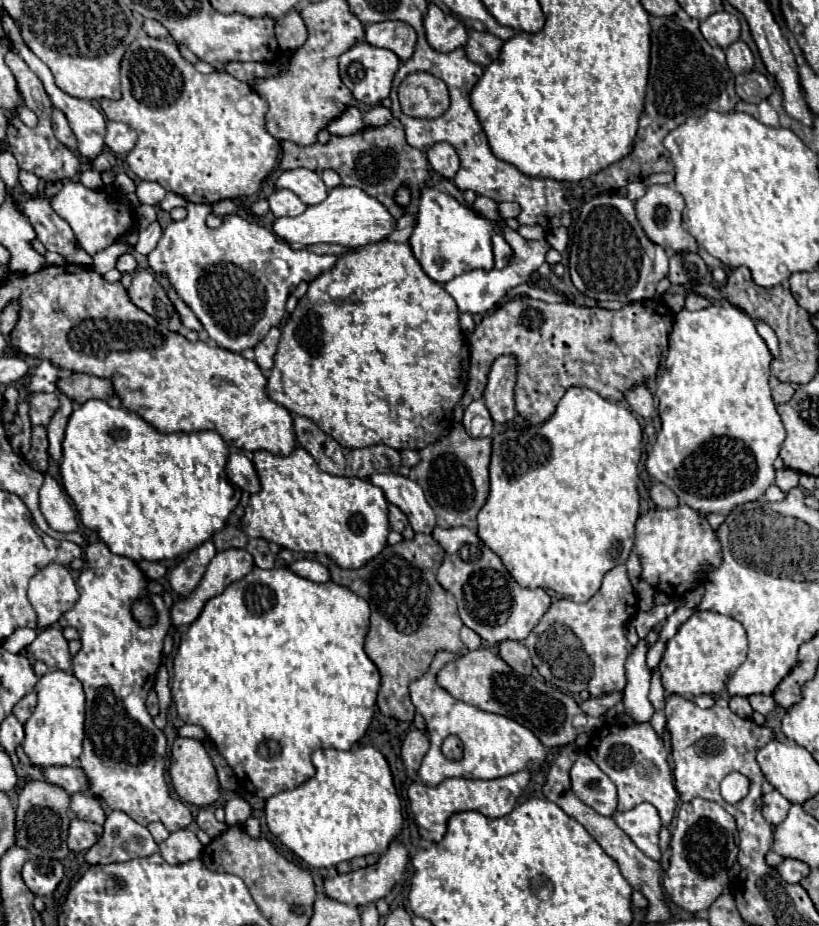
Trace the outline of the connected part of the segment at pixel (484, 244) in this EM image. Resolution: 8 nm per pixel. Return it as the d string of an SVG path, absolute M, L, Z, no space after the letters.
M423 189L419 199L419 213L415 231L409 239L411 249L421 263L423 271L437 283L447 283L457 275L473 269L493 269L493 231L499 231L495 221L477 215L471 209L461 207L451 195L439 189Z

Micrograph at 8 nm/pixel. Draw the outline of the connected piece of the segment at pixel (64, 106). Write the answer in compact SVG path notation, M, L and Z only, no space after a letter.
M13 45L13 51L19 53L19 55L25 59L25 63L31 67L31 71L41 79L43 89L45 89L45 93L49 95L53 107L65 113L65 117L67 117L67 121L69 121L69 125L71 125L71 129L73 129L73 133L75 133L75 137L77 137L77 143L79 143L77 153L93 161L93 159L103 151L103 139L105 139L105 117L103 117L103 113L101 113L99 109L95 109L91 101L87 101L87 99L77 99L77 97L71 97L71 95L63 93L63 91L55 85L49 67L47 67L41 59L37 59L37 55L33 55L33 51L31 51L29 47L25 47L25 45Z

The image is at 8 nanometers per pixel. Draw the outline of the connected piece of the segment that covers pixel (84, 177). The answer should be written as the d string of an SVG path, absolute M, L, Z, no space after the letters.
M87 169L81 173L79 181L89 187L89 189L103 189L103 181L101 181L101 173L95 171L95 169Z

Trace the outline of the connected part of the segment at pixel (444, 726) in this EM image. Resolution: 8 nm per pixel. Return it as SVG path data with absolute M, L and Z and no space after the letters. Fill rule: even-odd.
M439 651L429 667L429 671L425 675L421 675L419 679L415 679L409 685L409 693L411 693L411 701L417 709L417 713L423 715L425 723L427 723L427 735L431 741L431 749L427 751L427 755L421 761L421 767L417 771L419 779L429 785L435 787L439 783L443 783L449 777L465 777L465 779L497 779L497 777L505 777L511 773L517 773L521 769L535 769L545 761L545 747L541 745L541 741L523 725L519 725L517 721L503 717L503 715L495 715L495 713L487 713L481 711L469 703L461 703L459 699L453 699L445 689L437 687L435 675L437 671L453 661L457 655L449 653L449 651ZM447 735L457 735L463 741L463 759L461 761L449 761L443 753L441 753L441 743Z

